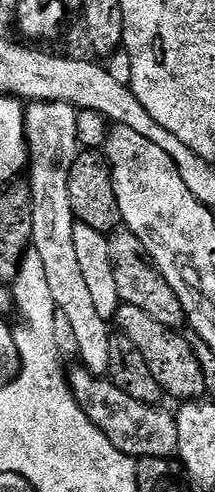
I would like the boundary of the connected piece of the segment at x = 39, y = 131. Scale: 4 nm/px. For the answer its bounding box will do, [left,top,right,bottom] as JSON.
[23,102,113,377]

